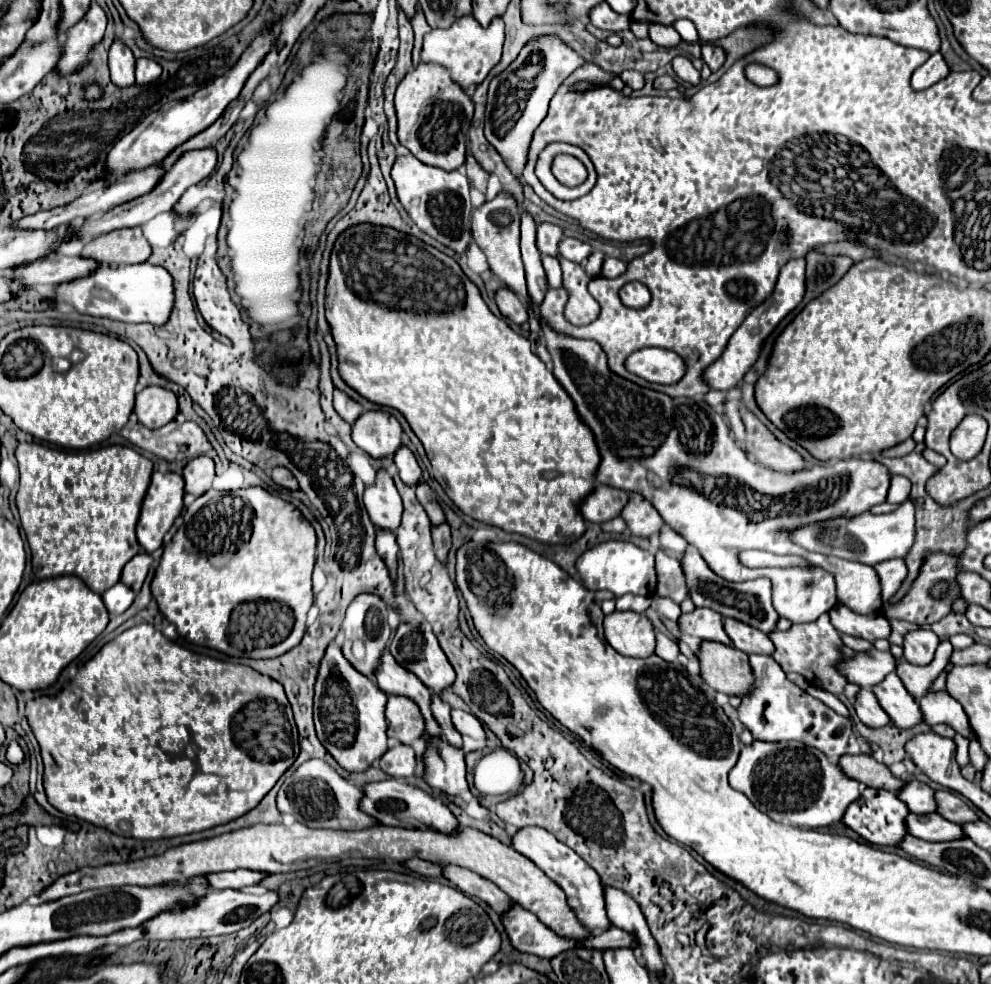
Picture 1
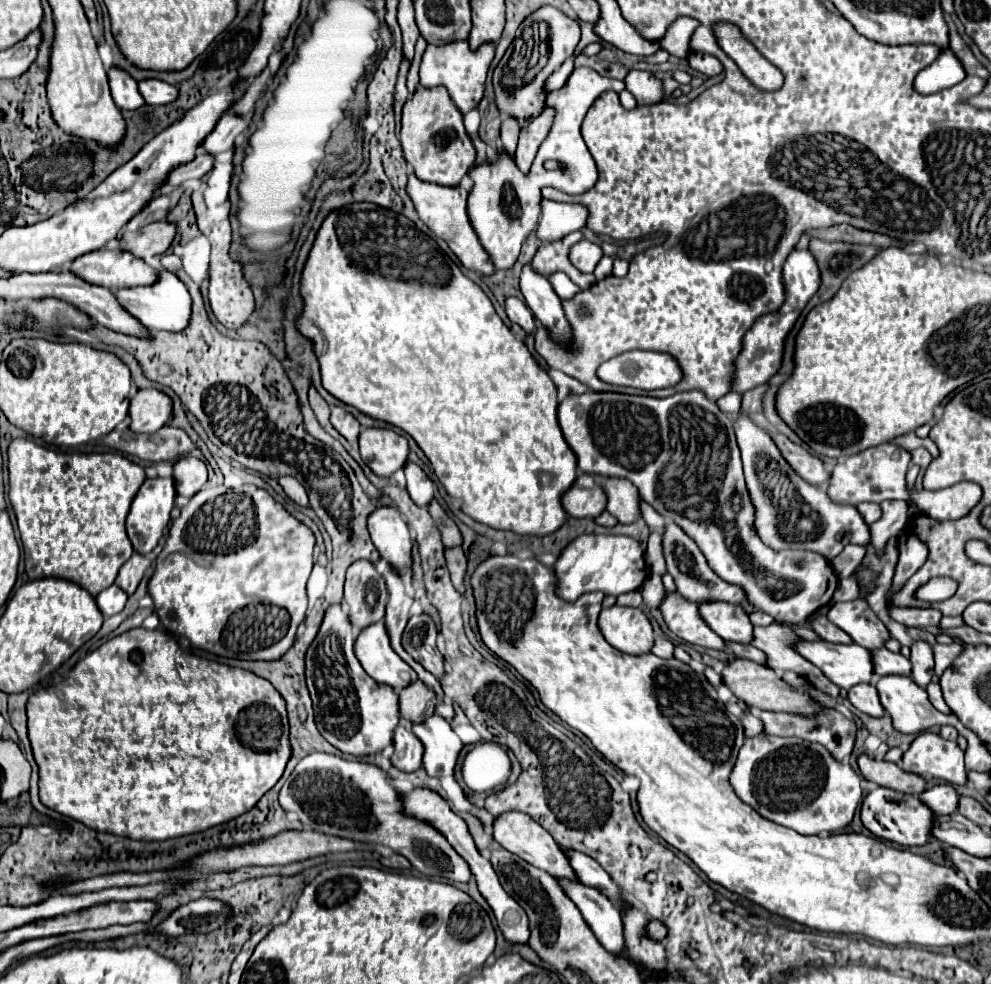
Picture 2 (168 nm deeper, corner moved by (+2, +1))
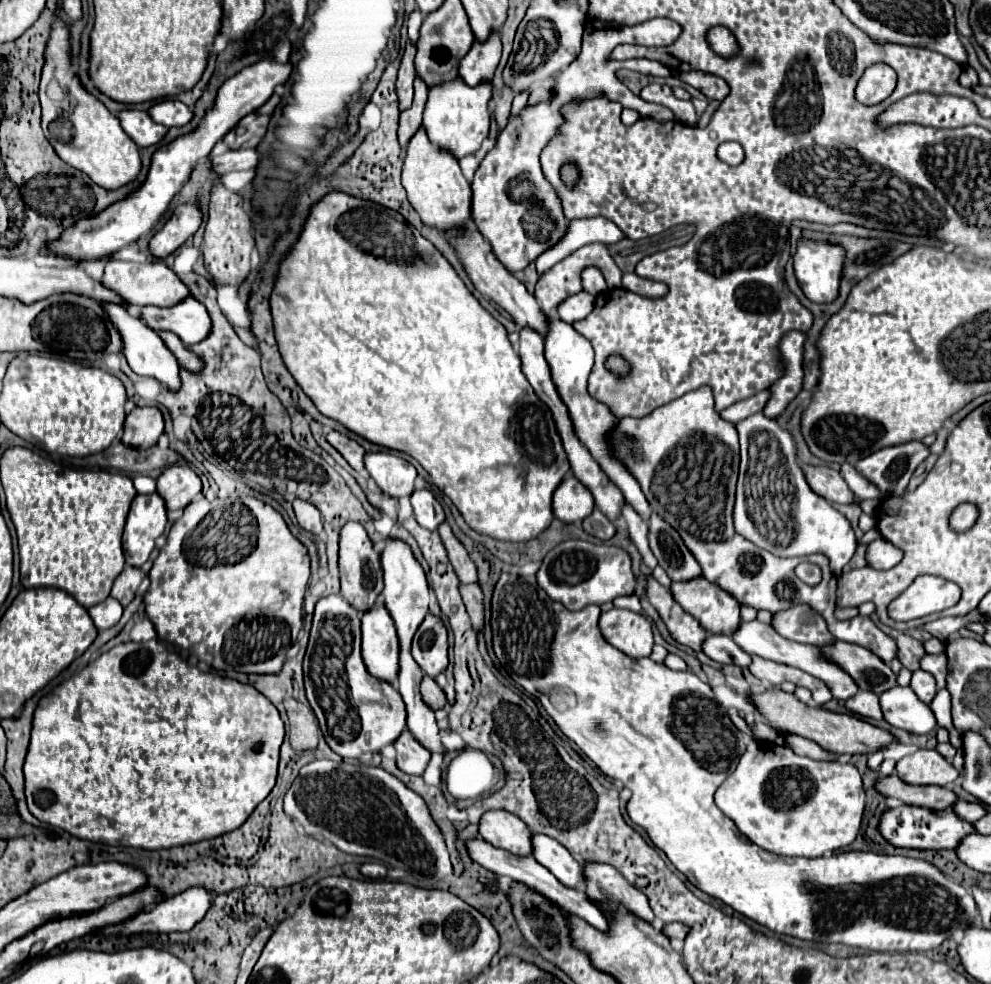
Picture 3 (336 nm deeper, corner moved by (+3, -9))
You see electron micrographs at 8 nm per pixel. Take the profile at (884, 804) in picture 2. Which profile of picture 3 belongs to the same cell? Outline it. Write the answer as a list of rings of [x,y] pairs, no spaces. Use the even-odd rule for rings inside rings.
[[[899,806],[891,808],[883,814],[879,824],[881,834],[899,848],[923,848],[923,850],[949,850],[955,848],[961,838],[967,834],[973,834],[973,824],[965,822],[961,816],[957,816],[953,810],[929,810],[919,806]]]

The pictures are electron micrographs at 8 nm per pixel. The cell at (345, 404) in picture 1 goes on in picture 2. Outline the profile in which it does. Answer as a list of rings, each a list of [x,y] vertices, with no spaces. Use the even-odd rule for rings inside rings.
[[[332,406],[330,422],[352,446],[356,446],[356,440],[358,440],[358,434],[360,434],[360,424],[358,424],[358,420],[350,412],[346,412],[340,406]]]

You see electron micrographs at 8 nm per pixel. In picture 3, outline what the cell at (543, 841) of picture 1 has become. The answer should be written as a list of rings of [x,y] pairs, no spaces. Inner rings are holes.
[[[487,810],[479,818],[479,836],[515,856],[527,856],[531,852],[531,830],[507,810]]]

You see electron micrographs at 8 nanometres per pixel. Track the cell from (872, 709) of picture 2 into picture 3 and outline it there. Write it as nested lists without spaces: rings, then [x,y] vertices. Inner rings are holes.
[[[857,692],[853,698],[849,698],[845,702],[845,708],[853,714],[859,714],[863,718],[871,718],[871,720],[881,720],[881,706],[879,706],[879,696],[873,692]]]

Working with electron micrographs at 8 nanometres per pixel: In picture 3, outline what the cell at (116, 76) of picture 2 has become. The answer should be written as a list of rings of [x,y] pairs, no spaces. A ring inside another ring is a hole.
[[[123,110],[123,112],[119,112],[119,122],[121,122],[121,128],[125,130],[125,134],[139,148],[155,146],[167,134],[167,128],[157,124],[157,122],[153,122],[149,118],[149,114],[143,112],[143,110]]]

